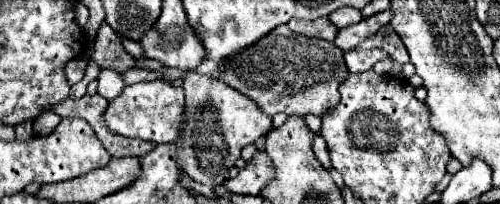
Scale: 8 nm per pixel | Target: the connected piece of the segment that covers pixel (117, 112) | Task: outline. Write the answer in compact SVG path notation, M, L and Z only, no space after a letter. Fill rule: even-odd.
M163 80L141 82L141 84L125 86L123 94L109 102L105 120L107 120L109 128L117 134L163 144L163 142L171 142L177 138L183 106L185 106L183 88L173 88L169 82L163 82Z

